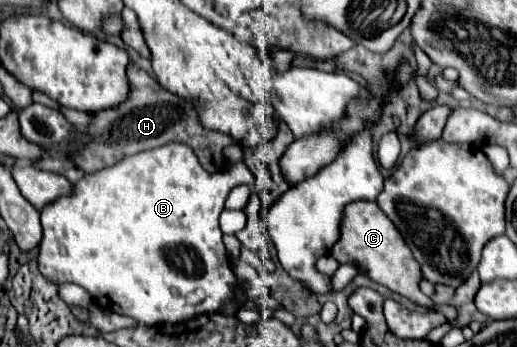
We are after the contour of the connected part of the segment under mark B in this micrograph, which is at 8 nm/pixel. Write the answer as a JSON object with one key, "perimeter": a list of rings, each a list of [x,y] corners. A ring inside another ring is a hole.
{"perimeter":[[[167,144],[167,146],[159,146],[155,150],[145,150],[145,152],[133,154],[131,158],[123,158],[123,162],[117,162],[115,166],[109,166],[103,170],[97,170],[97,174],[85,174],[79,182],[73,184],[71,194],[47,204],[41,210],[43,240],[39,244],[39,256],[37,256],[39,272],[57,286],[61,286],[65,282],[81,284],[85,290],[91,292],[91,296],[97,300],[97,304],[103,306],[105,310],[111,310],[117,314],[127,314],[127,316],[131,316],[147,326],[179,324],[179,322],[189,320],[193,316],[199,316],[203,312],[217,312],[227,300],[233,298],[233,288],[235,288],[235,274],[231,272],[231,264],[229,264],[229,256],[227,256],[227,250],[223,246],[223,240],[219,240],[219,236],[223,236],[219,230],[219,214],[223,212],[223,202],[233,186],[237,186],[237,184],[251,186],[253,182],[255,182],[255,176],[247,168],[245,162],[239,161],[230,164],[227,170],[211,174],[211,172],[203,170],[203,166],[199,166],[199,158],[195,158],[195,152],[191,150],[191,146],[183,146],[183,144]],[[197,292],[201,292],[201,300],[195,298]]]}

